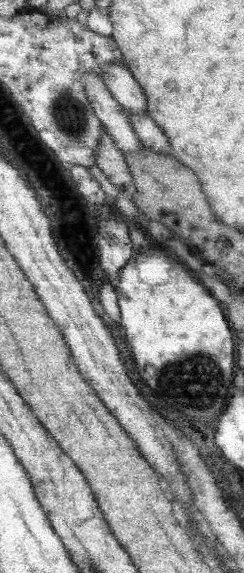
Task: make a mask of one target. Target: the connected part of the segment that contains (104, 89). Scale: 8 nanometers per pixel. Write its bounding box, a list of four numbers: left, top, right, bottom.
[83,73,143,153]

